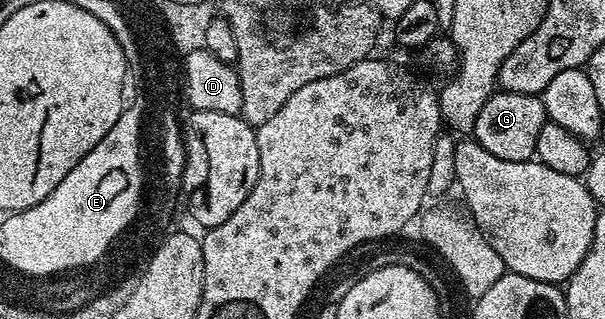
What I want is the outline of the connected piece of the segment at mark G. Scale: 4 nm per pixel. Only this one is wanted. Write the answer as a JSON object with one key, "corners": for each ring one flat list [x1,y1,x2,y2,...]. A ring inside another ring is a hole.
{"corners":[[503,89,497,90,482,105,482,113,476,118,474,139,489,153,505,161,526,162,536,154,538,133,542,133,545,123,549,122,540,95,514,93]]}

